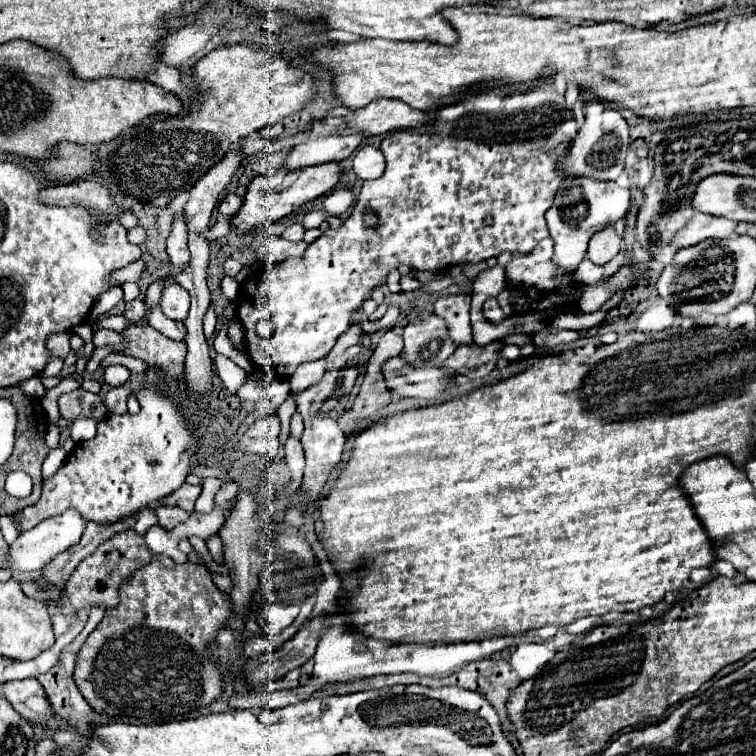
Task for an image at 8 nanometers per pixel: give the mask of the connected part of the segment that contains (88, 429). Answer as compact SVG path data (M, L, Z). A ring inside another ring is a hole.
M80 417L76 419L71 426L71 438L74 442L91 439L97 431L98 420L94 418Z

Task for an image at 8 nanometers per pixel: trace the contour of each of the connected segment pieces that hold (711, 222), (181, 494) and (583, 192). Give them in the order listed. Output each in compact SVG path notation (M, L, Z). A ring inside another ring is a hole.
M696 213L688 223L682 233L678 233L672 241L674 247L688 247L688 245L696 245L702 239L708 237L716 237L716 239L732 239L736 237L736 221L728 221L726 217L712 217L708 213Z
M184 483L180 489L176 489L172 495L164 497L164 499L158 499L156 503L150 503L148 509L156 509L160 505L176 505L176 507L182 507L186 511L192 513L194 509L194 501L198 499L198 485L188 485Z
M570 177L570 181L558 189L556 201L546 213L548 231L554 241L554 255L552 255L554 265L558 265L560 269L568 269L568 271L576 269L578 263L584 259L590 235L600 229L606 229L608 225L614 225L618 219L626 215L628 207L630 207L628 189L622 189L612 181Z

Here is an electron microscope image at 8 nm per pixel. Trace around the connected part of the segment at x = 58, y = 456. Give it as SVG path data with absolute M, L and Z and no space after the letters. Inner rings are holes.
M62 447L50 451L50 455L46 457L46 461L44 461L44 465L42 465L42 479L44 479L44 481L46 481L48 477L52 477L52 475L60 469L60 465L64 465L66 455L68 455L68 453L66 453Z

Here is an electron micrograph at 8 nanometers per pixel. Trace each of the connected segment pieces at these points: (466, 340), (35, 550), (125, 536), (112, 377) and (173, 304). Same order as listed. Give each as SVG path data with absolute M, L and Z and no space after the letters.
M464 291L440 297L434 303L434 313L446 321L448 333L458 347L472 343L472 325L468 309L470 309L470 295Z
M68 509L62 515L50 517L36 527L22 531L20 537L10 545L10 569L20 573L34 573L40 571L46 563L50 563L58 553L68 551L72 545L78 545L86 527L86 519L76 513L76 509Z
M128 529L126 533L116 533L116 537L104 541L90 557L86 557L74 569L74 573L66 581L64 593L76 611L95 606L101 606L105 610L112 609L118 604L120 583L124 581L124 577L130 577L136 569L148 565L152 557L154 555L146 549L144 537L136 535L134 529Z
M110 365L104 369L104 381L112 387L122 385L130 377L130 371L124 365Z
M166 283L160 305L162 305L162 313L168 319L184 321L188 317L188 309L190 309L190 295L184 287L180 287L176 283Z

